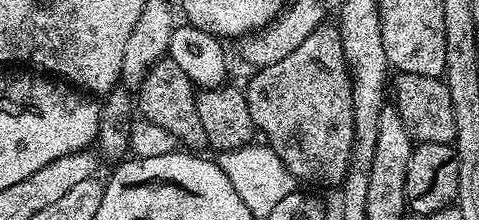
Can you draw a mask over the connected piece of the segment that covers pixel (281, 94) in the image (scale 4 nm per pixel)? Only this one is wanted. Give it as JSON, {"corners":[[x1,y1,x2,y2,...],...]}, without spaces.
{"corners":[[324,25,313,29,313,33,309,33,309,37,305,37,305,41,301,41,301,45,297,45,297,49,293,49,293,53,289,53,289,57,277,61,277,65,258,68,252,75,255,76,248,81,247,87,245,86,245,94,249,101,249,117,253,117,256,132,260,136,264,135,267,138,264,139,266,146,273,148,277,153,277,157,281,157,288,176,295,178,296,175,301,182,316,183,319,187,338,188,351,169,351,150,355,144,355,126,351,116,351,71,345,61,345,49,343,48,338,26]]}

